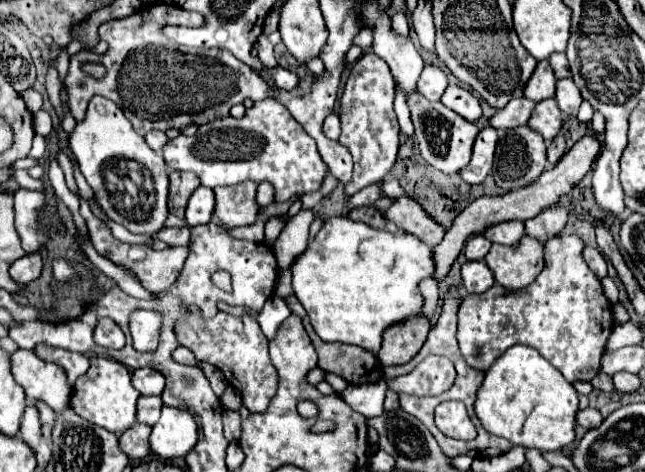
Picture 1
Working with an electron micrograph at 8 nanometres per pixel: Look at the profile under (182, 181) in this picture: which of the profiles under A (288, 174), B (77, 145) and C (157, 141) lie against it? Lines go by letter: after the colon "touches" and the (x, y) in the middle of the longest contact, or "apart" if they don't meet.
A: touches (188, 170)
B: touches (168, 192)
C: apart

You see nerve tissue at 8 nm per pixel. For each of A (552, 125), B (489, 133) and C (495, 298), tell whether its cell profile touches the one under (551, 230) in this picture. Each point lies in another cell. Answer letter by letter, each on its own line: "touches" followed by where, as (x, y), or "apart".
A: apart
B: apart
C: touches (554, 237)

